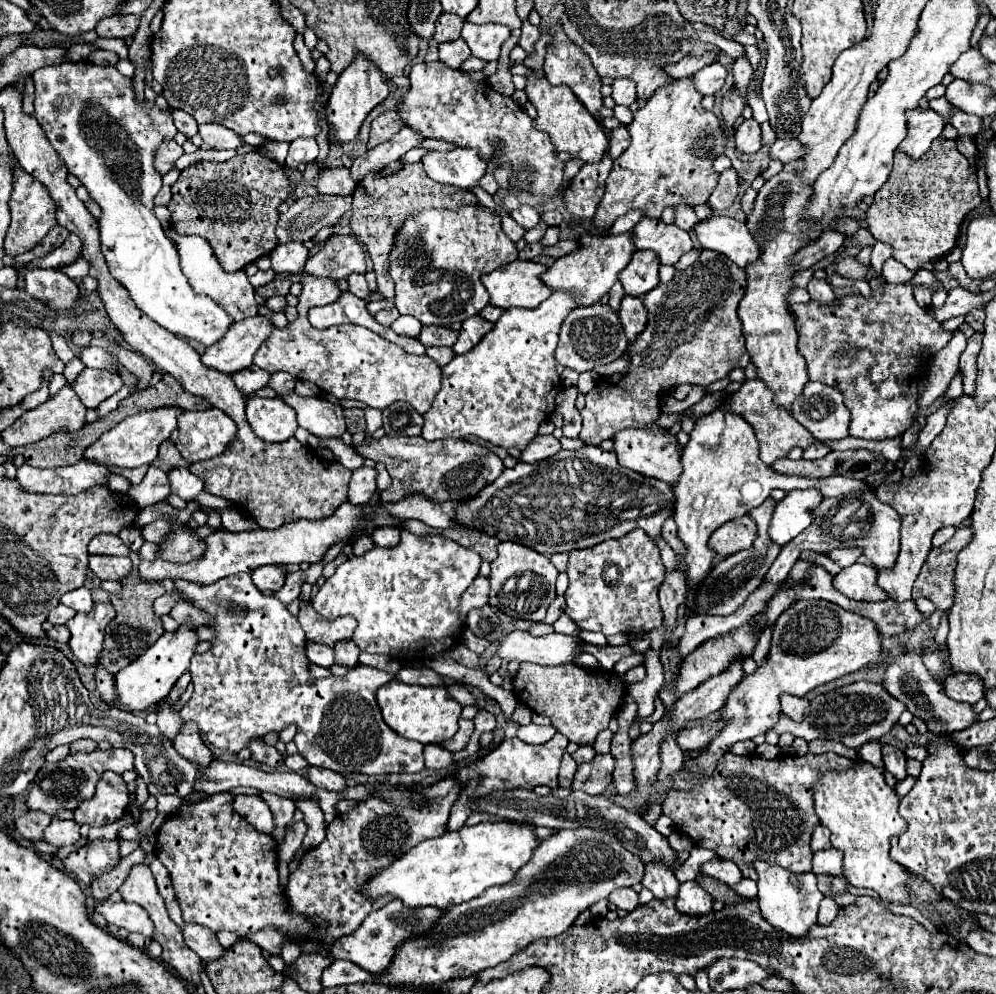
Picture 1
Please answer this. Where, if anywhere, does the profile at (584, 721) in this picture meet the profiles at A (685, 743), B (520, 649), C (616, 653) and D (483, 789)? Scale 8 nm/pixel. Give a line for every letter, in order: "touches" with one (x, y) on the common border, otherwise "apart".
A: apart
B: touches (545, 665)
C: touches (605, 669)
D: touches (564, 735)

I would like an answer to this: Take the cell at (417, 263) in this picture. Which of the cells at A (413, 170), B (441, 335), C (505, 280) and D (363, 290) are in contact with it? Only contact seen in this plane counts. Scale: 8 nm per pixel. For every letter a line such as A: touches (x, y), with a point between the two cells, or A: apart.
A: touches (403, 225)
B: touches (433, 324)
C: touches (491, 271)
D: apart

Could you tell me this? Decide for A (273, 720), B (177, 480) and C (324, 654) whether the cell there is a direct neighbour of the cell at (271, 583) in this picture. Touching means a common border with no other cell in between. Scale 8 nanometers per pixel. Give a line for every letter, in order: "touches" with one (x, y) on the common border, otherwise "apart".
A: touches (254, 583)
B: apart
C: apart

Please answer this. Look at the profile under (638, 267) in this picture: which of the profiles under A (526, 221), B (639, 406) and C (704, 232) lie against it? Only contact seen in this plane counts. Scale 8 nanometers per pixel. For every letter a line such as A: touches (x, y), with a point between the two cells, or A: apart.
A: apart
B: touches (650, 290)
C: apart

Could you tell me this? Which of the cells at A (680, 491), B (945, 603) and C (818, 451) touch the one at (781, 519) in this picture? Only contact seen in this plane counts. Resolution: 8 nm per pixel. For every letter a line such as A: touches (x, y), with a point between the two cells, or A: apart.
A: touches (808, 488)
B: apart
C: apart

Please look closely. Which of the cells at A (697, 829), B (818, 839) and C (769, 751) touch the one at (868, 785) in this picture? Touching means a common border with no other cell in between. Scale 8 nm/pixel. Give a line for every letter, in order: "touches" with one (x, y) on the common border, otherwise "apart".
A: touches (817, 781)
B: touches (829, 833)
C: apart

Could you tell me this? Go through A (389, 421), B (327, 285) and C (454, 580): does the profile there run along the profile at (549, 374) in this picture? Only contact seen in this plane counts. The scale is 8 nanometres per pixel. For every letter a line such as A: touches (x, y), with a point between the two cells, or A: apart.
A: touches (422, 424)
B: touches (436, 393)
C: apart

